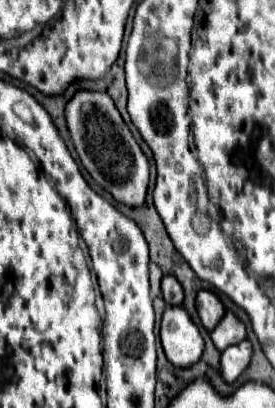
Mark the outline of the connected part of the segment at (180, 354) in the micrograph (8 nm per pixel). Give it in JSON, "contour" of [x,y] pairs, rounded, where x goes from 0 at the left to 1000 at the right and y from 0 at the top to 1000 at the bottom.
{"contour":[[[655,750],[604,755],[582,828],[611,887],[640,902],[691,902],[735,873],[742,833],[705,789],[691,784],[684,765]]]}

